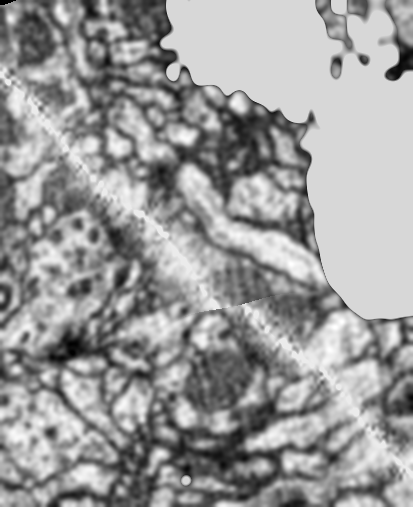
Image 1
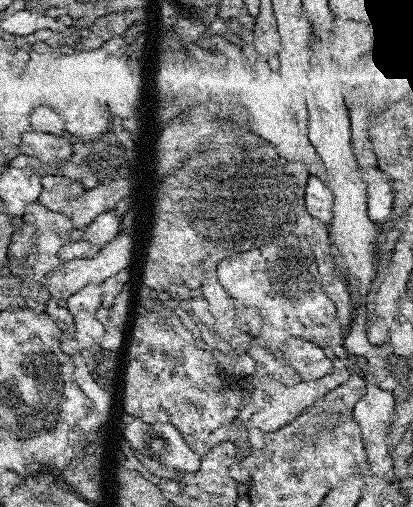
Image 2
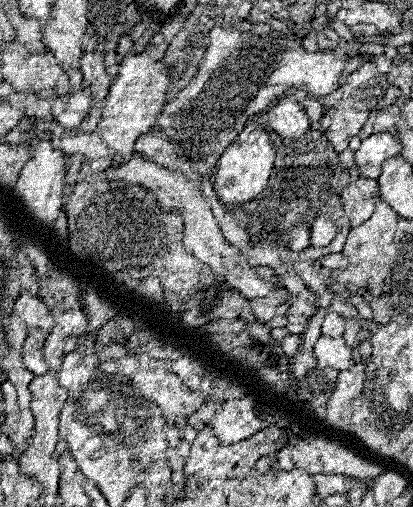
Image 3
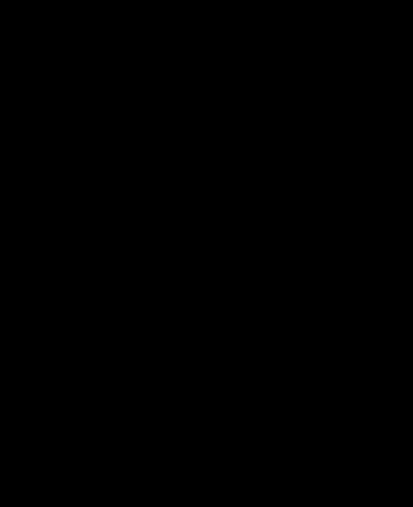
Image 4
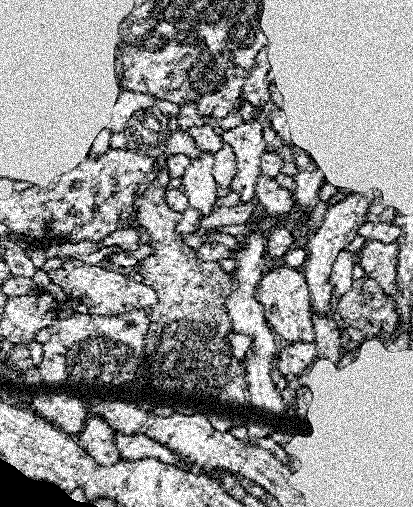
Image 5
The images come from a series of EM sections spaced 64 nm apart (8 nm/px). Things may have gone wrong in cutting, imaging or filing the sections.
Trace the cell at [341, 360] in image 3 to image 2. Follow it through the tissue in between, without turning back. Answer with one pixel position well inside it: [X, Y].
[89, 329]

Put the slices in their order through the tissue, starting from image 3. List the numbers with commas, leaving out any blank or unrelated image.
3, 2, 1, 5

